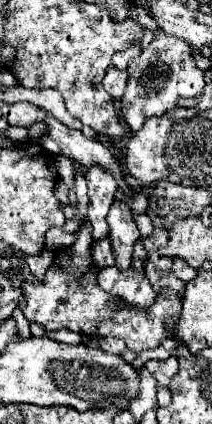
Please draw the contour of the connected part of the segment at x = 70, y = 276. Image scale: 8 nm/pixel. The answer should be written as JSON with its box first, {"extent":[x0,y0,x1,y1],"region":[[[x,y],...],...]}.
{"extent":[22,219,182,351],"region":[[[88,219],[80,221],[74,235],[76,241],[70,247],[54,251],[54,261],[48,267],[42,281],[36,279],[34,275],[26,277],[22,285],[22,293],[26,297],[26,309],[24,309],[26,319],[40,323],[46,331],[70,329],[90,337],[112,335],[122,339],[134,351],[154,349],[160,345],[162,339],[172,337],[172,331],[176,329],[176,321],[180,319],[182,295],[178,295],[172,289],[162,289],[156,301],[146,309],[110,295],[96,281],[100,267],[92,261],[90,255],[92,229],[88,225]]]}

